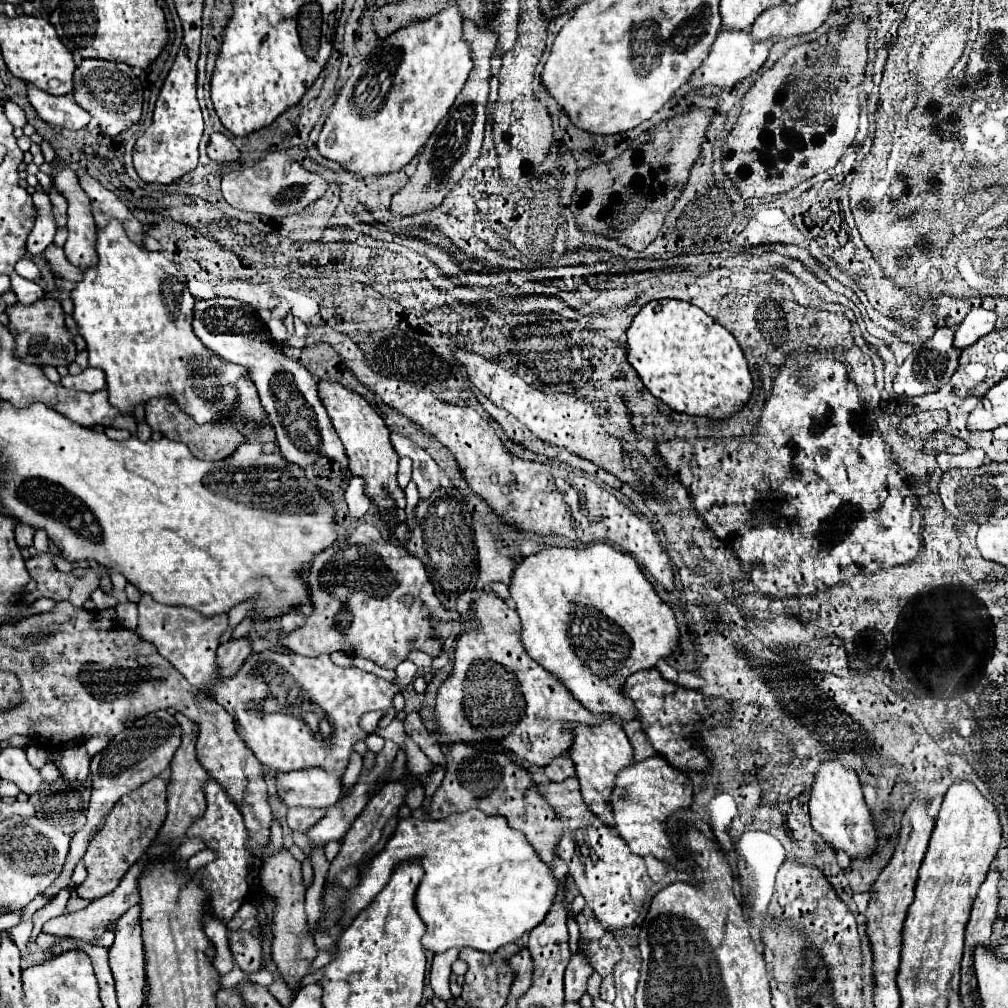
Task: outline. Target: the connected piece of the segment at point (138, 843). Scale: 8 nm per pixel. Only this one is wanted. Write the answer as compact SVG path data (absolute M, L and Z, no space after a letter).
M155 777L149 783L141 785L137 791L121 797L107 815L101 831L89 843L89 849L83 857L83 863L87 867L87 879L75 889L75 893L87 901L101 899L113 893L113 889L117 887L117 883L121 883L129 867L137 863L141 855L145 855L145 851L157 837L165 817L167 817L167 781L161 777Z

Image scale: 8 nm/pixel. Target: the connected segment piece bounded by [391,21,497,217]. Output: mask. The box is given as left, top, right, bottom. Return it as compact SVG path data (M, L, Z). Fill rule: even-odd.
M463 21L463 35L471 47L473 71L469 73L469 79L463 91L457 95L455 103L451 105L449 113L425 143L425 149L419 155L417 169L411 175L409 183L399 193L393 195L393 201L391 201L393 217L411 217L439 207L443 199L449 195L449 191L465 175L465 171L473 165L473 161L481 155L483 131L485 131L485 105L489 95L489 61L495 51L497 35L475 27L471 21Z

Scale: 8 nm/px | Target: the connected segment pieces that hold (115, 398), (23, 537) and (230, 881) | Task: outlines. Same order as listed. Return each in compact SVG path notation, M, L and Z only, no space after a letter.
M111 219L109 225L103 229L99 229L99 239L97 239L97 255L99 255L99 263L97 267L85 269L83 271L83 281L79 281L71 293L73 303L75 303L75 311L73 311L73 319L77 321L79 333L85 337L87 341L87 351L89 351L89 365L91 367L99 367L105 371L107 375L107 391L109 391L109 403L113 407L117 407L121 413L129 413L135 415L135 407L137 405L145 405L149 399L153 397L171 397L189 417L195 419L195 423L213 423L213 421L221 421L225 419L225 415L229 415L229 407L233 407L233 403L237 401L237 379L249 379L249 369L235 365L235 363L225 363L221 359L217 359L217 355L213 355L203 343L201 339L197 339L197 335L193 333L191 321L193 321L193 295L187 289L187 281L185 277L181 277L181 271L177 269L175 263L167 261L163 257L163 253L155 253L155 251L147 251L139 245L135 245L133 241L129 241L129 237L125 235L125 229L121 227L121 223L117 219Z
M17 523L17 525L15 525L15 539L17 539L17 545L19 545L19 547L29 549L29 547L33 545L33 535L35 535L33 527L23 525L23 523Z
M209 778L205 786L206 809L201 819L195 819L189 827L187 837L201 837L209 849L217 851L217 859L205 867L199 869L203 887L211 893L211 911L219 919L229 921L235 911L247 901L249 897L249 885L247 885L247 859L251 857L249 849L245 849L247 843L247 831L243 829L243 817L239 809L229 801L229 795L214 780Z

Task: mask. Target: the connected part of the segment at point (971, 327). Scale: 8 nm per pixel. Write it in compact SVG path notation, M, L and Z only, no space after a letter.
M973 309L965 317L965 321L957 327L955 339L953 339L953 347L965 349L965 347L973 345L977 339L981 339L983 335L987 335L989 331L995 329L995 319L997 319L997 315L993 311Z

